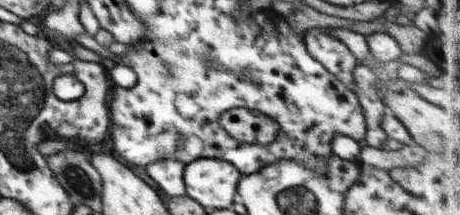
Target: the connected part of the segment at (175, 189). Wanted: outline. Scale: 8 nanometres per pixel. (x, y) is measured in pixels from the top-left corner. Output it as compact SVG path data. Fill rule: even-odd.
M160 159L146 165L149 177L173 197L185 195L186 185L183 183L183 173L186 163L177 159Z

